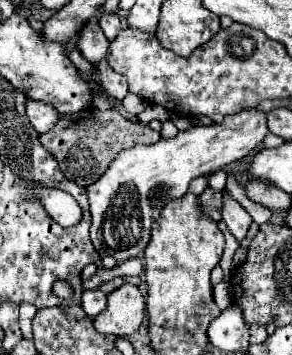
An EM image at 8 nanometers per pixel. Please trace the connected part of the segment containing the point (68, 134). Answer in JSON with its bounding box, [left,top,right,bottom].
[40,108,160,188]

